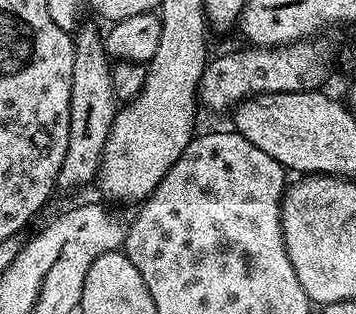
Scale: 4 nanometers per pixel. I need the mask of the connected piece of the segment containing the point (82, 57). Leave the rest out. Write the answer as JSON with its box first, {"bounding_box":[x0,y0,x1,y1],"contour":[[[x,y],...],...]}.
{"bounding_box":[56,26,117,192],"contour":[[[80,26],[74,32],[75,60],[73,61],[73,85],[69,97],[69,149],[65,161],[61,161],[61,173],[57,173],[56,188],[60,192],[83,187],[96,182],[103,160],[105,141],[115,120],[117,100],[113,93],[111,63],[105,39],[91,27]]]}

